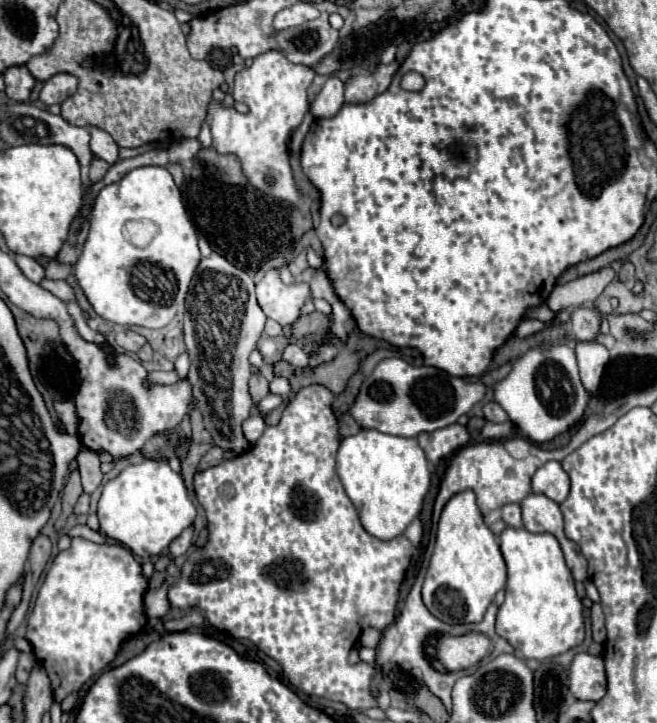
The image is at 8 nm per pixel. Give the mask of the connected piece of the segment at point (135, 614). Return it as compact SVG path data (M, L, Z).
M76 537L70 549L54 557L28 619L26 639L54 685L56 701L102 673L122 641L144 629L142 595L146 589L148 579L142 575L140 563L118 543L96 545Z

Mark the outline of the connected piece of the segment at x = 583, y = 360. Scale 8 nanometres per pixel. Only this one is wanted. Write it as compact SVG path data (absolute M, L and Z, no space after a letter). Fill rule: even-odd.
M596 341L578 343L576 345L576 357L580 367L580 377L588 393L596 393L604 375L604 367L610 359L608 349Z

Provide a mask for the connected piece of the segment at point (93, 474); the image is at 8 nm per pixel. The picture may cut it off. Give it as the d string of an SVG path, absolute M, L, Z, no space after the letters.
M80 451L78 457L76 457L76 461L78 461L78 467L80 467L80 477L82 477L84 493L92 493L102 483L100 459L98 459L96 453Z

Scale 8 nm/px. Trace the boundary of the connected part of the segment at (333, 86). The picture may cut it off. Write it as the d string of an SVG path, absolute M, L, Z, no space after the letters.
M330 77L322 91L312 101L312 115L316 119L330 119L334 117L344 105L344 83L338 77Z

